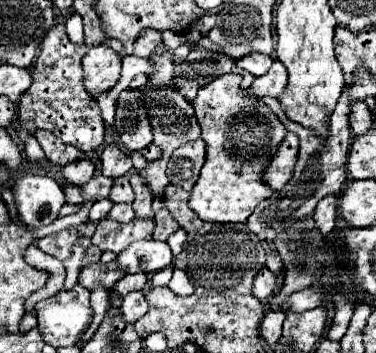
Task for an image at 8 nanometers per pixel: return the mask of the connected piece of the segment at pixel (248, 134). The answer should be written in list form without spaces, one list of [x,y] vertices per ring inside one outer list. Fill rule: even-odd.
[[[240,74],[218,76],[202,86],[192,102],[206,142],[206,162],[188,204],[204,222],[246,222],[256,206],[270,198],[272,190],[262,182],[262,172],[288,132],[260,98],[240,88],[240,82]],[[246,116],[256,116],[256,124],[248,124]]]

